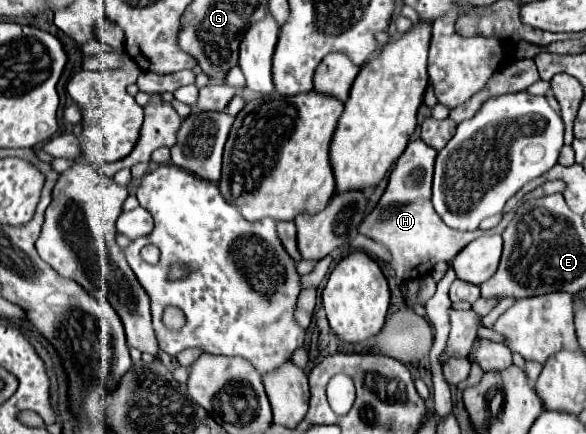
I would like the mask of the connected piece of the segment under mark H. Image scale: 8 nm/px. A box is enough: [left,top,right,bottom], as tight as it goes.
[359,139,479,279]

